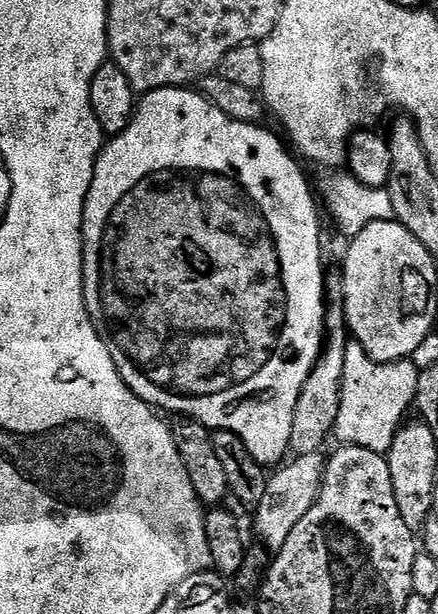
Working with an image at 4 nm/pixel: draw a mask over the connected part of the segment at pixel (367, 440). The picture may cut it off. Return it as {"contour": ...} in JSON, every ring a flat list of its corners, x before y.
{"contour":[[355,340,349,341,348,351,346,352,346,364,344,365,344,375,342,376,342,392,340,393,338,420,336,421,336,428,334,431,335,437,340,437,341,439,339,441,343,443,343,445,361,446,367,450,386,452,390,448,390,444,394,444,394,436,396,435,396,431,400,429,402,423,405,421,404,413,406,413,407,410,411,411,413,409,416,400,416,389,418,388,418,376,420,375,420,370,414,363,415,361,412,360,405,360,402,362,376,362,365,352,360,342]]}

